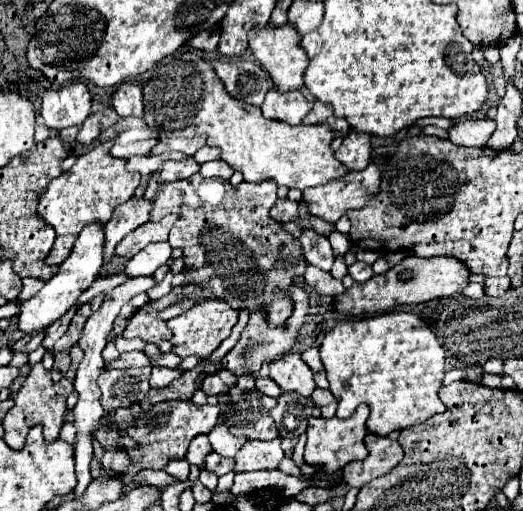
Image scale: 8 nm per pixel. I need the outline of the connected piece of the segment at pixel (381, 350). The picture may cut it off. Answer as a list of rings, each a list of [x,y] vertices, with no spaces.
[[[386,313],[358,321],[340,321],[330,333],[326,333],[320,355],[330,391],[338,399],[336,417],[350,417],[360,403],[366,403],[370,407],[370,417],[366,421],[366,429],[370,433],[386,437],[392,431],[420,425],[432,415],[446,411],[438,397],[438,389],[442,387],[444,379],[444,349],[430,327],[414,313]]]

